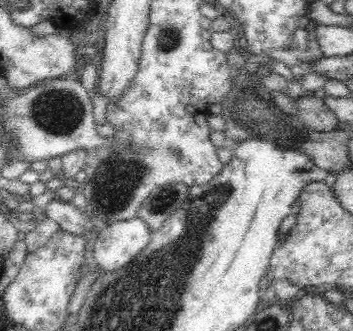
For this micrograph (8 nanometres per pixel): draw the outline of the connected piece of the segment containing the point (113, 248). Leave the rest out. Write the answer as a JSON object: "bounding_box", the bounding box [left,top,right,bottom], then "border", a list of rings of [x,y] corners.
{"bounding_box":[93,216,151,272],"border":[[[139,216],[102,224],[93,238],[96,263],[103,272],[127,265],[149,243],[151,232]]]}

